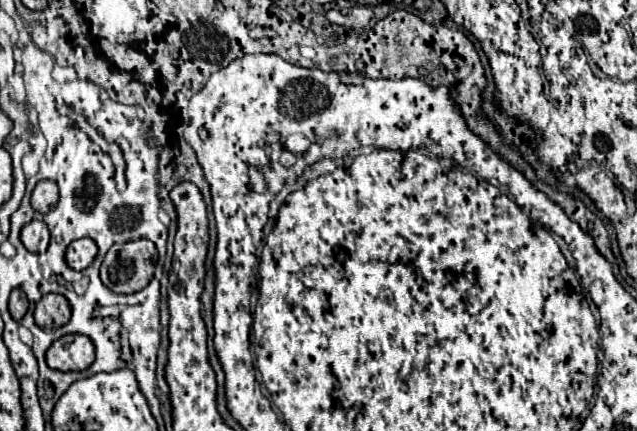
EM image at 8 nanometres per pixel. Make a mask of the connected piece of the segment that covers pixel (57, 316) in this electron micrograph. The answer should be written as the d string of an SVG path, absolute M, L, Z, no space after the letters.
M49 293L35 307L35 323L43 329L59 329L71 319L71 305L63 295Z

